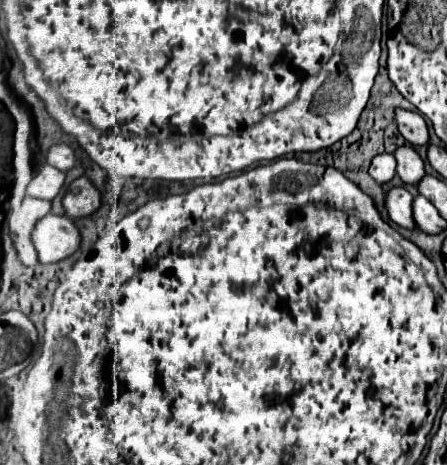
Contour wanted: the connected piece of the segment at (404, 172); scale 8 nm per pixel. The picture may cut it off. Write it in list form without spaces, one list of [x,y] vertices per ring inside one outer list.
[[[399,146],[393,156],[397,160],[397,174],[405,184],[417,184],[425,176],[423,160],[411,146]]]

